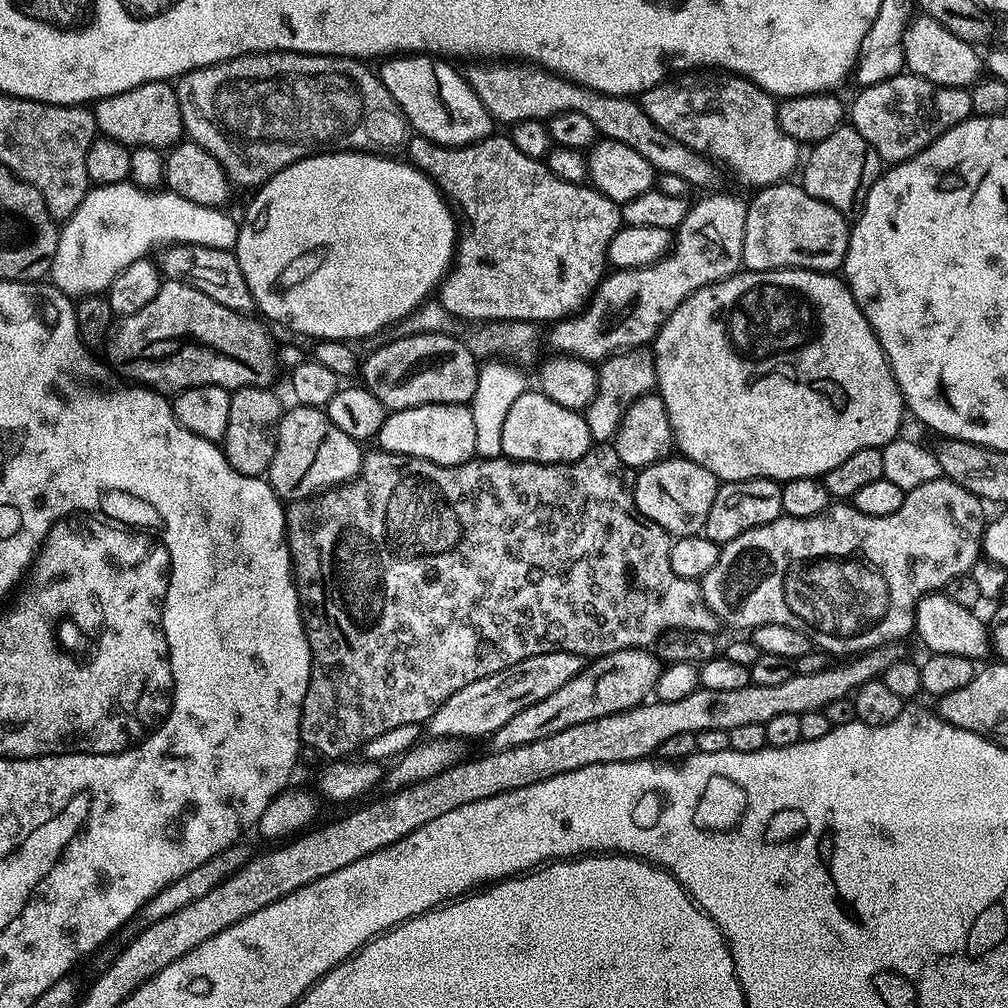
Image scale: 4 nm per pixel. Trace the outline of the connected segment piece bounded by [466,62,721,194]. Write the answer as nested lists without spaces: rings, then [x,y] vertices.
[[[500,62],[495,66],[472,67],[476,68],[466,72],[466,79],[478,94],[478,98],[482,98],[482,106],[486,106],[486,110],[491,114],[493,121],[500,123],[501,120],[505,126],[511,126],[523,120],[543,120],[546,122],[552,116],[557,116],[562,112],[586,114],[586,118],[590,118],[590,122],[594,122],[597,133],[603,139],[622,142],[622,146],[630,146],[630,150],[638,150],[638,154],[642,154],[642,158],[646,158],[646,162],[650,162],[650,166],[657,173],[665,172],[666,175],[673,176],[673,181],[687,184],[693,189],[704,188],[700,190],[708,194],[721,187],[720,172],[716,169],[719,168],[717,161],[713,160],[711,155],[694,150],[690,146],[678,142],[678,138],[666,134],[666,130],[662,130],[662,126],[655,124],[650,118],[650,114],[646,114],[646,110],[635,99],[626,96],[611,96],[605,92],[595,92],[582,87],[580,84],[575,84],[573,80],[566,80],[554,72],[548,72],[539,66],[529,66],[524,62]]]

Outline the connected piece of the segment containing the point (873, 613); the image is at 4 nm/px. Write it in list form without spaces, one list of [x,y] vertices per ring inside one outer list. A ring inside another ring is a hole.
[[[939,478],[925,482],[917,489],[905,491],[904,501],[894,514],[882,514],[882,518],[874,518],[870,514],[862,514],[862,510],[853,508],[848,502],[829,503],[827,510],[822,514],[814,514],[810,518],[794,518],[793,516],[780,515],[774,522],[766,522],[766,526],[758,526],[754,530],[746,530],[746,534],[738,534],[738,538],[721,547],[718,562],[707,572],[702,581],[704,601],[706,606],[720,619],[721,625],[732,628],[745,628],[751,630],[758,626],[766,626],[770,622],[778,622],[782,626],[794,626],[794,630],[802,630],[812,639],[817,649],[829,654],[835,652],[848,652],[846,654],[859,654],[870,648],[883,648],[891,645],[892,640],[900,640],[907,632],[911,633],[916,626],[916,607],[922,597],[933,592],[938,592],[950,582],[950,578],[967,576],[973,571],[976,559],[981,559],[984,546],[984,520],[985,501],[979,496],[970,494],[953,480]]]

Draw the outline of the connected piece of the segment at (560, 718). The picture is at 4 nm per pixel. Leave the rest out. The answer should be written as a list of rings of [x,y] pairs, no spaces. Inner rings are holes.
[[[627,648],[597,657],[570,682],[550,694],[549,698],[525,710],[518,710],[518,714],[514,714],[506,726],[491,734],[491,747],[499,750],[522,746],[526,742],[538,742],[538,738],[550,738],[550,734],[578,726],[578,722],[590,722],[610,714],[626,712],[643,703],[655,691],[663,669],[663,663],[649,649]]]

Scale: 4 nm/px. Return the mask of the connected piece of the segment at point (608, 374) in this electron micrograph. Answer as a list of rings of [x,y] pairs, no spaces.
[[[647,347],[621,350],[599,365],[596,377],[598,386],[592,401],[583,409],[582,415],[593,441],[608,442],[613,439],[626,414],[626,410],[638,398],[649,395],[656,387],[656,367],[651,351]]]

